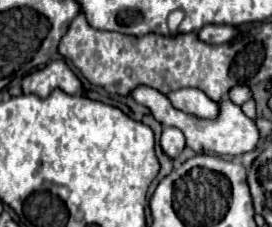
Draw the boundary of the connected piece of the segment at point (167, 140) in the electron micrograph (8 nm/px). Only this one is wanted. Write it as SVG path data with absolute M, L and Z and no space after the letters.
M166 126L164 132L162 132L162 138L160 138L160 146L162 150L170 156L170 158L176 158L182 150L184 150L184 134L178 130L178 128L170 128Z

